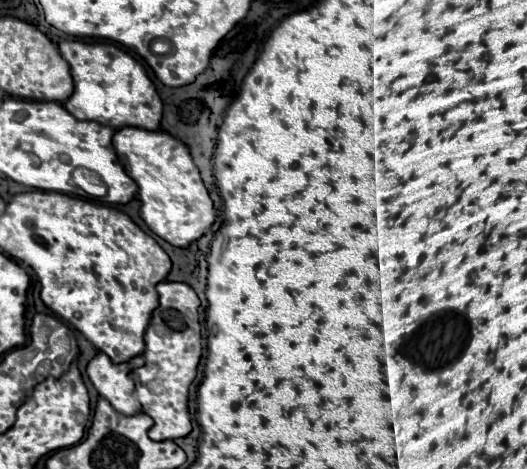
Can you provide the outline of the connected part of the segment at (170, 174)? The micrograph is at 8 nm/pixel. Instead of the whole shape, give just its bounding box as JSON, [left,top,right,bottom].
[114,126,216,248]

